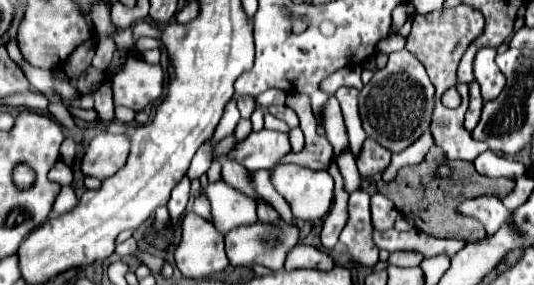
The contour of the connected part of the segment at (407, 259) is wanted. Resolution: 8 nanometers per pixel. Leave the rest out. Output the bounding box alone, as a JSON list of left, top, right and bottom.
[388,250,424,266]

